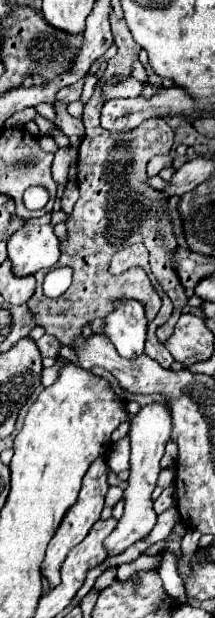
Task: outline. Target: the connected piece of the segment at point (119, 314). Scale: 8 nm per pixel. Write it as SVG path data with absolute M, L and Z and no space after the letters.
M136 300L118 304L116 310L106 316L104 334L122 358L136 358L144 354L146 330L148 322L144 316L144 306Z

